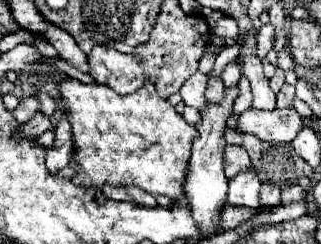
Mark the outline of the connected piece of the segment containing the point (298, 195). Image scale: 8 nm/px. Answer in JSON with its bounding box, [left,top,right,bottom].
[279,184,305,204]

